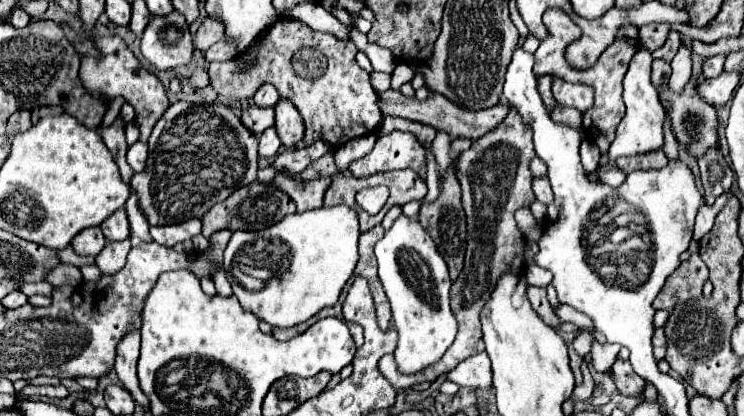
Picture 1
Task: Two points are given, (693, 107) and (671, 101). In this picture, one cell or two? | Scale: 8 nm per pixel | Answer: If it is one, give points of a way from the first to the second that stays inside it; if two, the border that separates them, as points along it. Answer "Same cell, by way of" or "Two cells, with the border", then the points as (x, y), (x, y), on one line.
Same cell, by way of (682, 100)

